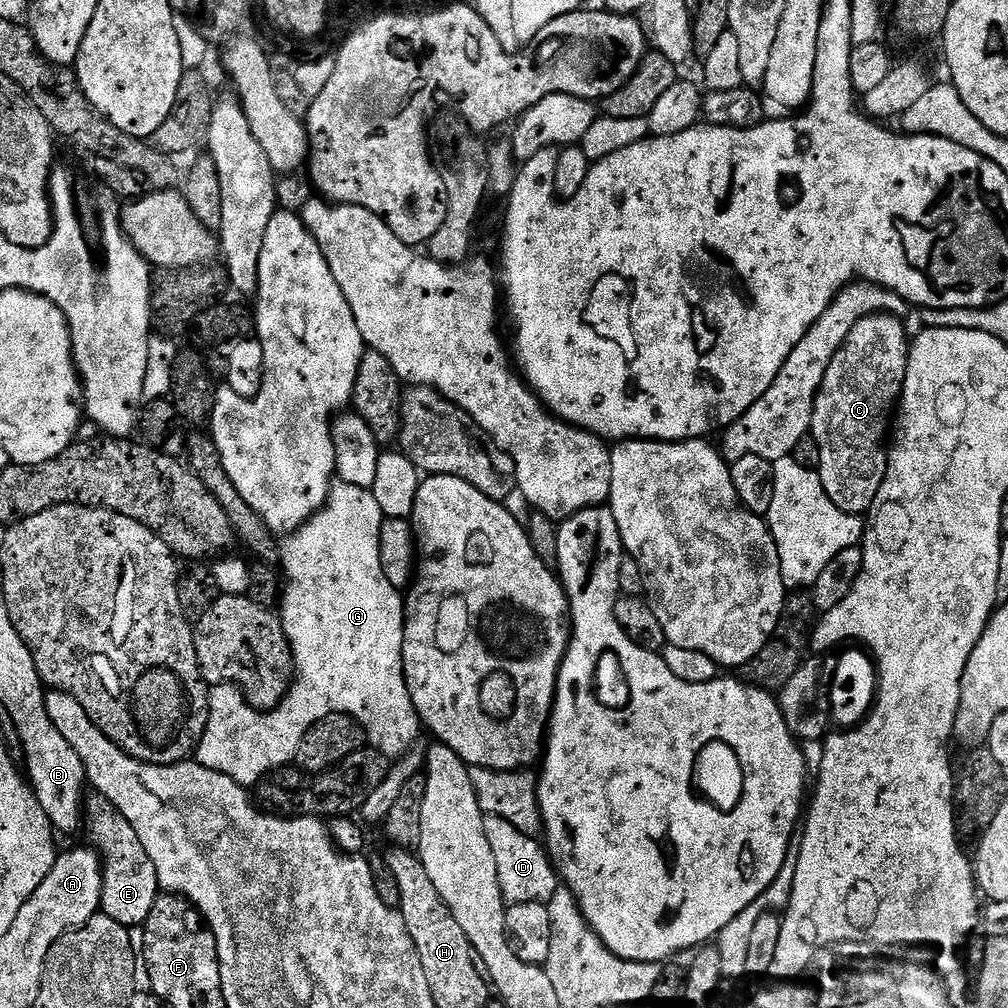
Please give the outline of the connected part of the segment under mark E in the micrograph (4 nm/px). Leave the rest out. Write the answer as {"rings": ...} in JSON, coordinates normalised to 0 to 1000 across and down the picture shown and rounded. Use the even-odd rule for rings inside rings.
{"rings":[[[91,788],[85,794],[81,821],[84,826],[87,824],[86,836],[99,846],[103,858],[99,891],[102,908],[113,911],[113,915],[122,917],[128,923],[134,922],[134,917],[135,920],[142,918],[149,903],[153,903],[153,895],[160,888],[161,882],[153,863],[153,855],[149,855],[149,847],[145,847],[141,835],[137,835],[133,819],[121,812],[121,808],[105,791]]]}

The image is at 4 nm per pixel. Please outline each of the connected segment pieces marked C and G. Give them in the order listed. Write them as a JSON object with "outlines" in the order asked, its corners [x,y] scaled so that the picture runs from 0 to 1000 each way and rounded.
{"outlines":[[[[882,312],[857,313],[843,327],[842,334],[823,359],[823,367],[819,367],[819,375],[815,375],[815,383],[810,389],[804,433],[809,437],[813,451],[812,469],[824,498],[837,508],[860,509],[879,474],[883,418],[887,413],[887,402],[897,386],[901,366],[903,329],[901,333],[897,320],[894,314]]],[[[330,479],[325,487],[325,496],[316,508],[313,508],[296,527],[289,529],[281,537],[278,546],[280,557],[280,590],[276,600],[276,610],[282,629],[286,634],[286,640],[290,646],[290,662],[292,664],[292,674],[286,688],[282,689],[282,694],[274,702],[269,704],[248,704],[246,695],[242,692],[242,688],[231,679],[211,679],[206,688],[206,719],[202,725],[202,730],[198,734],[198,739],[193,744],[192,753],[194,757],[204,760],[208,764],[216,764],[232,776],[243,780],[254,780],[259,777],[267,768],[289,759],[296,748],[296,738],[316,714],[323,712],[327,708],[339,708],[348,714],[354,714],[361,728],[364,737],[370,742],[374,742],[380,750],[386,752],[396,752],[410,741],[413,729],[419,726],[419,719],[416,710],[413,709],[413,701],[407,692],[407,685],[403,681],[401,672],[401,654],[399,653],[399,641],[401,640],[401,596],[398,584],[387,581],[383,569],[379,565],[377,557],[377,527],[381,521],[383,513],[379,508],[379,503],[375,502],[374,495],[371,494],[368,484],[357,482],[347,482],[346,480]]]]}

